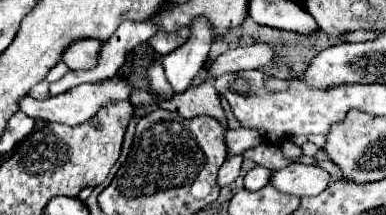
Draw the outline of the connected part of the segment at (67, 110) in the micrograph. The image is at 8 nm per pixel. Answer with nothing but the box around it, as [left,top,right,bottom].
[18,77,130,125]

